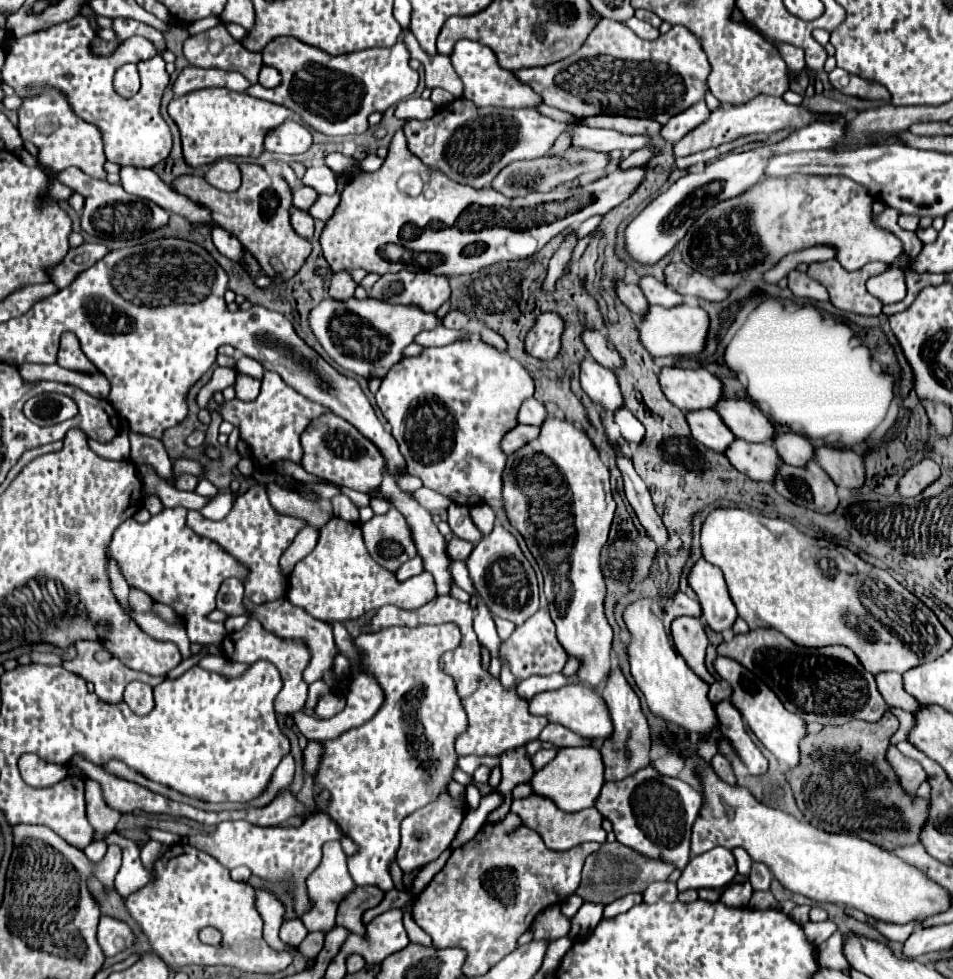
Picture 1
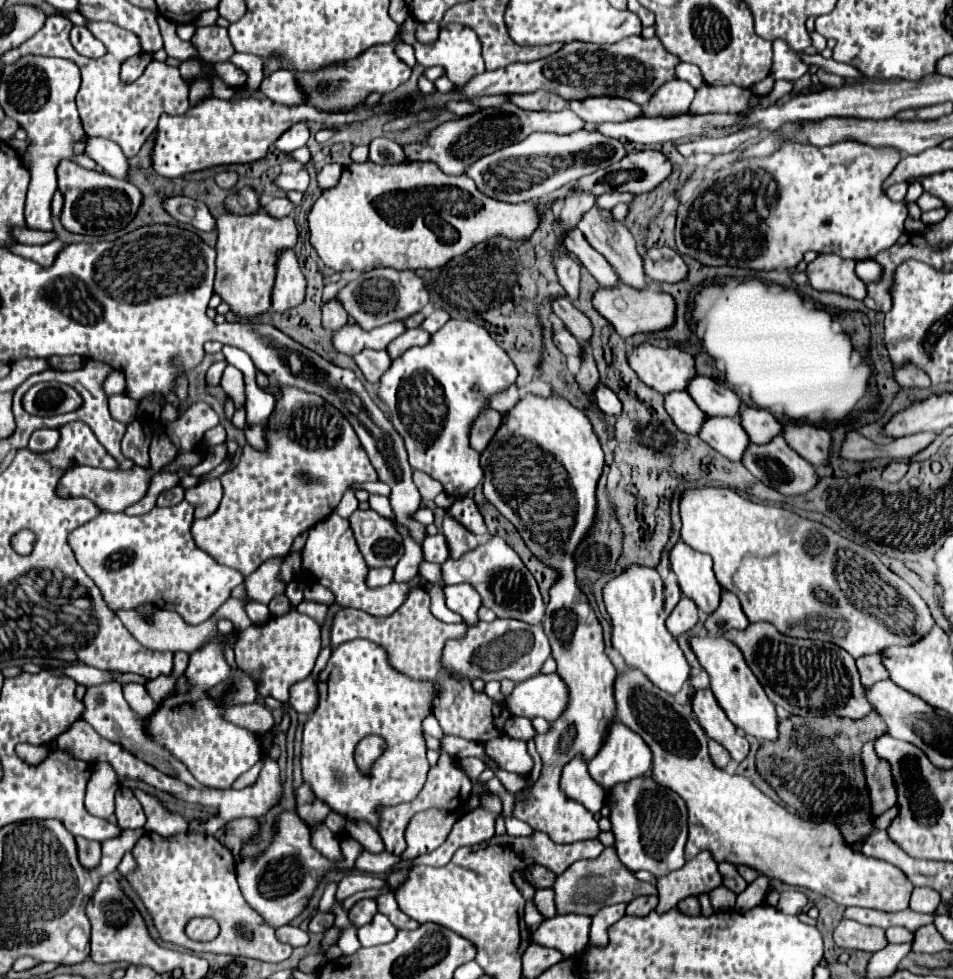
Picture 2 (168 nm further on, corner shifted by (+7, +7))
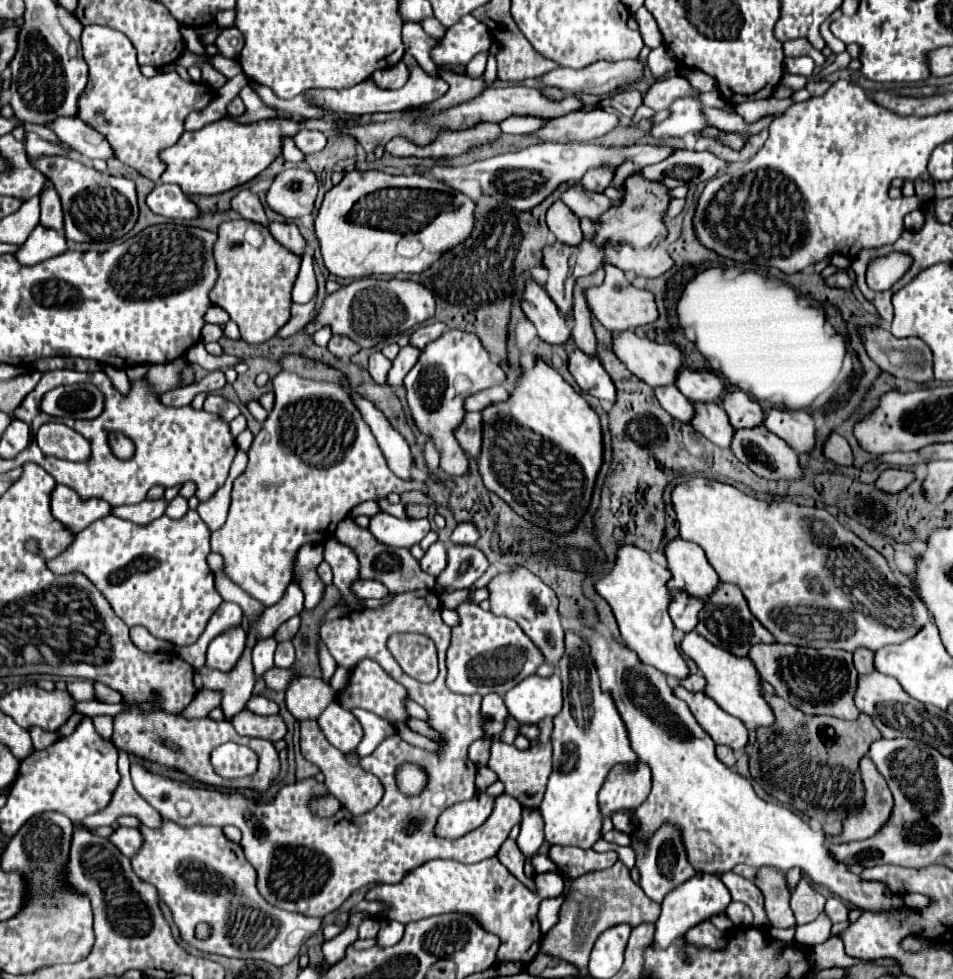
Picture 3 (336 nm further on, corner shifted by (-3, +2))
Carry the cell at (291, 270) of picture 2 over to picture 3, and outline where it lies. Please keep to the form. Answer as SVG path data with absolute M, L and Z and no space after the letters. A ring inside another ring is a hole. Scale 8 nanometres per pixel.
M315 297L305 303L305 305L297 305L291 303L291 319L287 321L287 325L283 325L283 329L279 331L279 337L289 337L293 333L297 333L299 329L303 329L311 319L313 319L313 311L315 311Z

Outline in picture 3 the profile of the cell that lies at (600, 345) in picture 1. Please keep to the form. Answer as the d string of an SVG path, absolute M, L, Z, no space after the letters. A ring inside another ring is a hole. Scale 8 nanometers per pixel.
M633 175L625 183L623 201L613 203L613 209L601 217L595 241L583 241L579 247L565 247L557 243L543 251L543 265L549 271L545 289L565 317L569 317L573 311L575 279L593 273L597 267L601 267L603 261L619 267L621 271L633 271L641 277L661 277L665 271L673 269L675 261L669 257L663 245L667 235L663 225L663 213L667 209L667 203L667 189L661 183L645 181L639 175ZM559 251L563 255L559 255Z

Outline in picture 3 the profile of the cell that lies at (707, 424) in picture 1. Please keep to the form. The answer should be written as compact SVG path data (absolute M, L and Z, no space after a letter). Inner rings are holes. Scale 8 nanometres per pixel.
M675 385L669 387L659 387L655 389L655 395L661 403L661 407L671 413L681 423L689 423L689 417L693 417L693 403L687 401L687 397L675 389Z

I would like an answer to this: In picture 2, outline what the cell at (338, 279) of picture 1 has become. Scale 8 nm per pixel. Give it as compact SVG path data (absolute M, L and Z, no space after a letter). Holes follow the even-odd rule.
M331 300L329 304L323 306L323 318L321 318L321 324L325 330L331 330L331 332L337 332L341 326L345 326L349 322L349 316L347 312L343 312L343 306L337 302L337 300Z

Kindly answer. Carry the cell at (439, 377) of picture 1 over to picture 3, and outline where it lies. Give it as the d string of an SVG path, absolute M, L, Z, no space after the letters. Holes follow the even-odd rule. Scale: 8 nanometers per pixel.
M459 329L445 331L437 341L429 343L415 367L405 375L403 385L407 391L407 403L417 429L427 435L427 439L439 451L439 469L449 477L463 477L469 473L469 457L457 445L457 425L465 417L465 397L469 393L479 393L493 385L505 383L505 371L495 363L489 351L483 349L481 339L475 333L465 333Z

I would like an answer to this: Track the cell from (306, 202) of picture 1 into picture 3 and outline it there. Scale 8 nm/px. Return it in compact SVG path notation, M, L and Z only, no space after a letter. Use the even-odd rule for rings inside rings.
M271 221L271 223L269 223L269 231L271 231L271 235L273 235L281 245L285 245L287 249L291 249L293 253L297 253L297 255L303 255L303 253L305 253L305 239L303 239L303 235L299 233L299 229L297 229L295 223Z

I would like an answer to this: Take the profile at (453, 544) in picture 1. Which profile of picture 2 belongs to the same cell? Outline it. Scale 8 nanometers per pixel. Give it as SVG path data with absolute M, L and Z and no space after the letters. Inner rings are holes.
M435 534L435 536L427 536L421 542L423 548L423 560L427 562L435 562L435 564L443 564L447 560L447 542L443 540L443 534Z

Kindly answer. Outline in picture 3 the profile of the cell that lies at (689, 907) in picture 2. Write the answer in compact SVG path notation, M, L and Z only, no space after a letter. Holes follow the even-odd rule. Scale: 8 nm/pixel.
M701 921L701 925L693 925L693 929L689 929L685 937L693 945L703 945L711 949L721 949L725 945L725 941L721 941L723 933L711 921Z

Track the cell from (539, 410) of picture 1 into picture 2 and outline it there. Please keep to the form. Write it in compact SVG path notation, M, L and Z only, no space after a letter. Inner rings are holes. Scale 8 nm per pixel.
M511 384L511 386L505 388L503 392L497 392L497 394L489 396L487 406L503 414L503 412L507 412L507 408L511 408L511 406L515 404L515 400L519 400L519 392L517 392L517 388Z

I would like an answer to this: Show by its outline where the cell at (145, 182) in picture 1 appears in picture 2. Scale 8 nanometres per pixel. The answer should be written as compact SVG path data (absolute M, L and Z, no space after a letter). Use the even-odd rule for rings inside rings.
M85 136L85 154L95 160L107 174L115 178L127 178L129 164L123 152L119 152L119 146L107 138L99 136Z

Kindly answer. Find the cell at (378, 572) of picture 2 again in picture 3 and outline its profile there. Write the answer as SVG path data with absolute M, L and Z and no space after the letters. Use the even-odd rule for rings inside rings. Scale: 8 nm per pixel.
M355 581L353 583L353 591L355 595L359 595L361 599L381 599L385 597L389 591L385 589L385 585L381 585L379 581Z

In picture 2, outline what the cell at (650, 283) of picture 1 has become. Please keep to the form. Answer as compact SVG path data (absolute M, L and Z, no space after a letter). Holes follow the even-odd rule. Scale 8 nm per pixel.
M597 204L585 212L581 216L581 220L577 222L577 228L583 232L583 236L587 238L587 242L599 252L605 256L605 260L613 266L615 274L619 276L619 280L623 284L631 284L633 288L645 288L645 276L643 276L643 258L639 256L637 252L637 246L635 246L635 240L629 232L629 228L623 224L623 222L617 222L613 220L613 214L611 210L603 210L599 208Z

